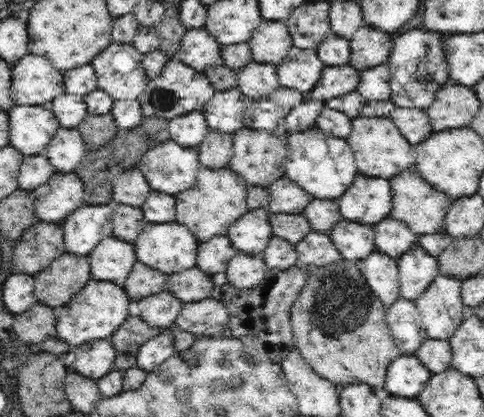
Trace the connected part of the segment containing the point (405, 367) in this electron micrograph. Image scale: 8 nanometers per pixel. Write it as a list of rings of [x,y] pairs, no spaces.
[[[401,354],[388,365],[384,389],[394,397],[416,398],[431,375],[415,354]]]

